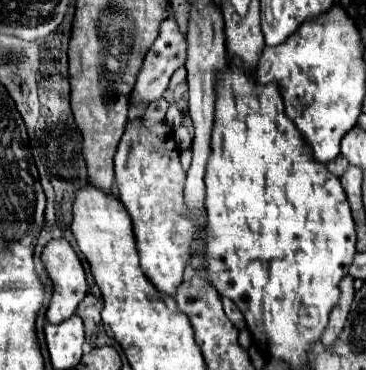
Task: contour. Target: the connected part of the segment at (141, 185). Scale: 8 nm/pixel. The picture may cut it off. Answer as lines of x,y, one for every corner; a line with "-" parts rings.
128,121
114,157
114,169
118,197
134,225
140,267
160,293
174,297
190,259
188,243
192,239
192,221
184,215
182,191
186,173
180,167
180,147
174,141
172,127
162,123
146,129
140,121

